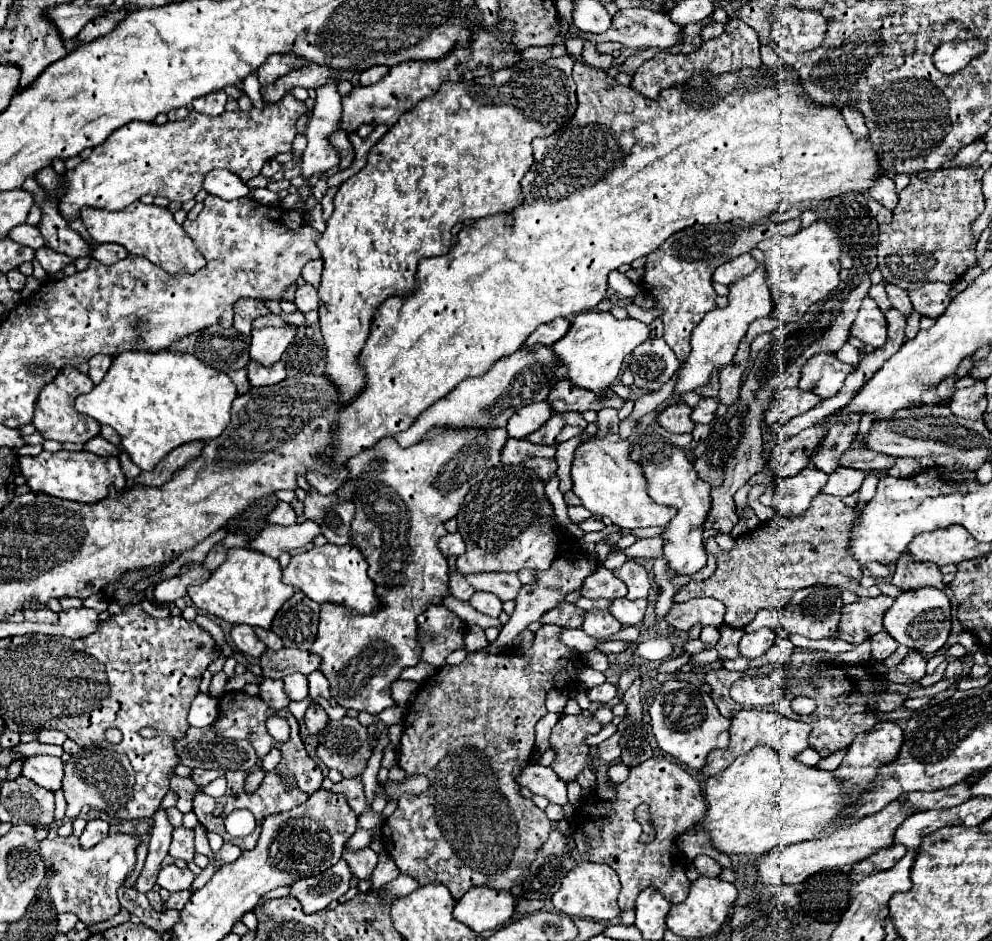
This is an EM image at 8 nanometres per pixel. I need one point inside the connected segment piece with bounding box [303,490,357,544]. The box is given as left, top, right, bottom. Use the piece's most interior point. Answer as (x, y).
(336, 521)

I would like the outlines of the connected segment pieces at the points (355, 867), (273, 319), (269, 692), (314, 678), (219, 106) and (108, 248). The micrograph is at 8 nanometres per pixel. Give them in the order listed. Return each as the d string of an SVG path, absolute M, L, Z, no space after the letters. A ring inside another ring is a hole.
M363 848L359 852L345 852L343 858L359 880L371 880L373 868L377 864L377 854L371 848Z
M267 314L267 316L261 316L261 318L253 320L253 326L255 328L261 328L261 326L287 326L287 322L277 314Z
M263 678L263 682L259 684L259 688L261 688L259 696L269 704L269 708L273 708L273 710L285 710L285 708L289 708L291 700L283 692L283 680Z
M319 670L311 672L307 676L307 680L309 680L309 696L313 700L319 700L319 698L329 700L331 698L331 694L329 694L329 682L327 682L327 678Z
M217 90L217 92L211 92L207 96L201 96L197 100L193 100L193 110L201 112L201 114L209 114L209 116L217 116L223 112L225 108L225 102L227 102L227 94L225 90Z
M99 244L93 250L93 258L97 258L105 266L115 264L117 260L123 260L125 256L127 256L127 252L121 244Z

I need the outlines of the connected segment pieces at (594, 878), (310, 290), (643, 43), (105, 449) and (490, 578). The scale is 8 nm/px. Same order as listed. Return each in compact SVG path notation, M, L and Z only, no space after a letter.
M579 862L561 882L561 888L551 896L551 902L555 910L575 916L575 918L591 918L597 922L607 922L617 918L619 906L617 906L617 896L619 896L621 884L619 876L611 866L605 864L593 864L593 862Z
M305 284L301 288L297 288L295 294L295 304L301 312L309 312L309 310L319 310L321 308L321 298L317 294L317 288Z
M647 8L619 10L613 16L611 28L603 34L583 34L593 44L599 42L619 42L633 50L643 50L649 46L669 48L677 44L681 28L669 20L663 12L653 12Z
M95 436L93 440L87 440L85 442L85 450L93 452L97 456L119 456L117 446L113 446L109 440L105 440L101 436Z
M473 572L473 574L465 574L465 580L475 590L497 594L503 602L515 600L521 588L517 572Z

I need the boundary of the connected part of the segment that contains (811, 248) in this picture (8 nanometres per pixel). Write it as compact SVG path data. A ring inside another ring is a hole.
M815 220L809 228L801 228L793 236L773 236L771 244L773 246L765 252L763 264L775 302L773 316L781 322L795 322L813 302L825 298L831 290L837 288L840 282L841 244L825 220ZM773 286L777 290L773 290Z

